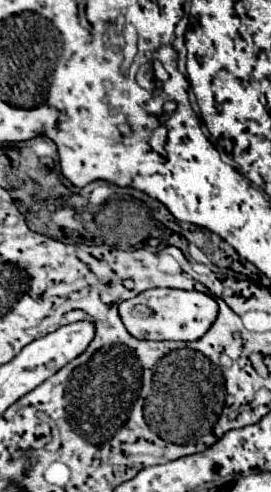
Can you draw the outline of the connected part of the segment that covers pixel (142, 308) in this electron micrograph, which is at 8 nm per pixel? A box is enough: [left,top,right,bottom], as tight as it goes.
[120,288,218,340]

